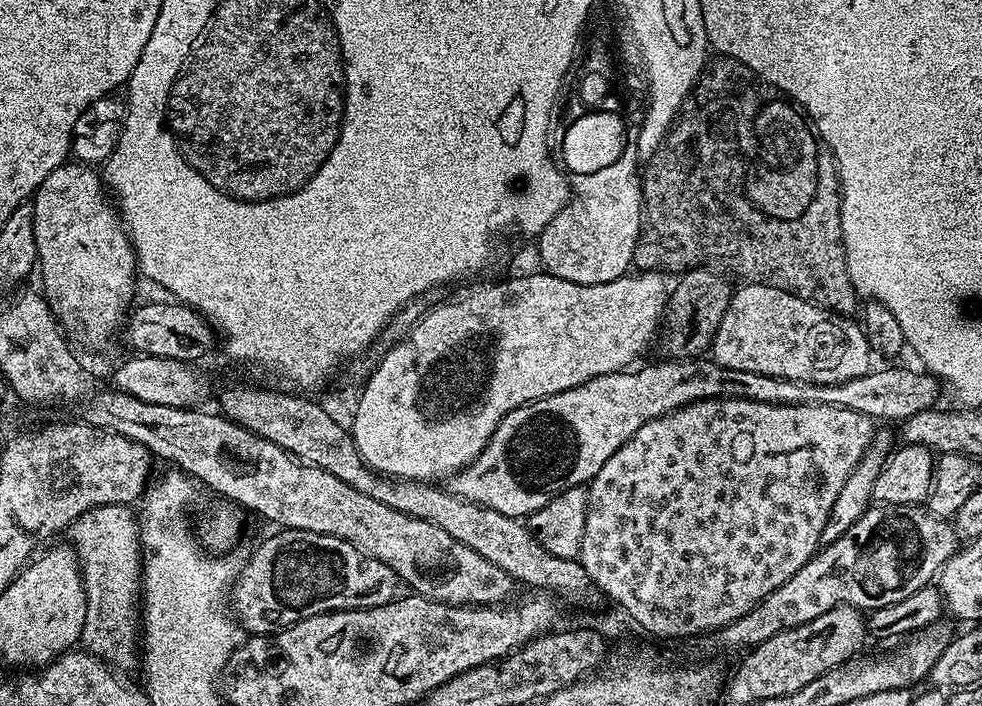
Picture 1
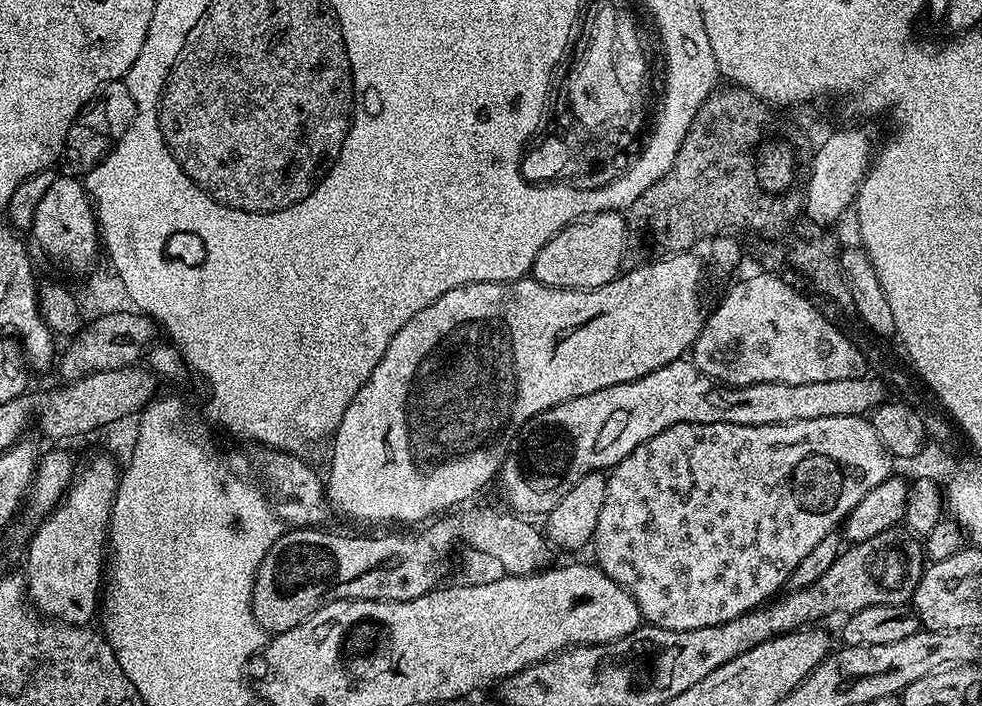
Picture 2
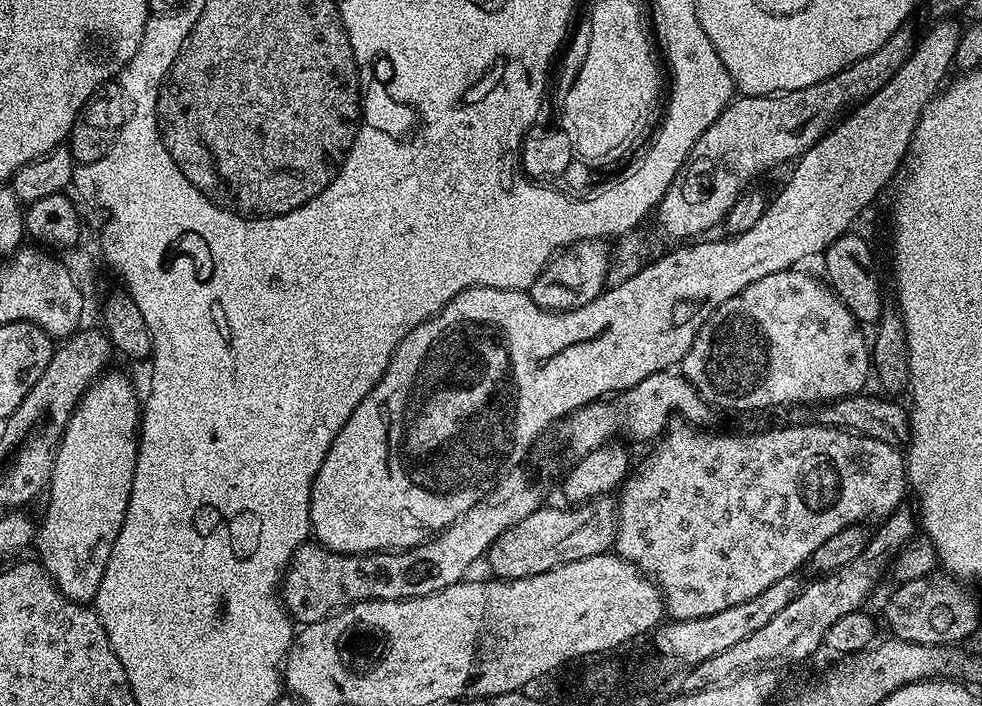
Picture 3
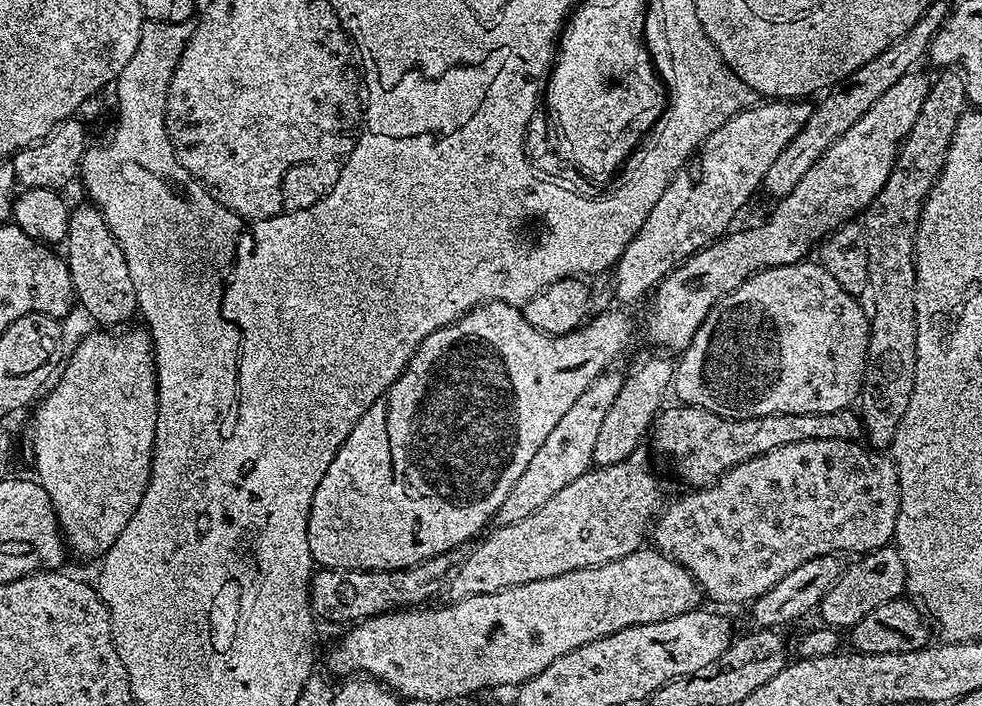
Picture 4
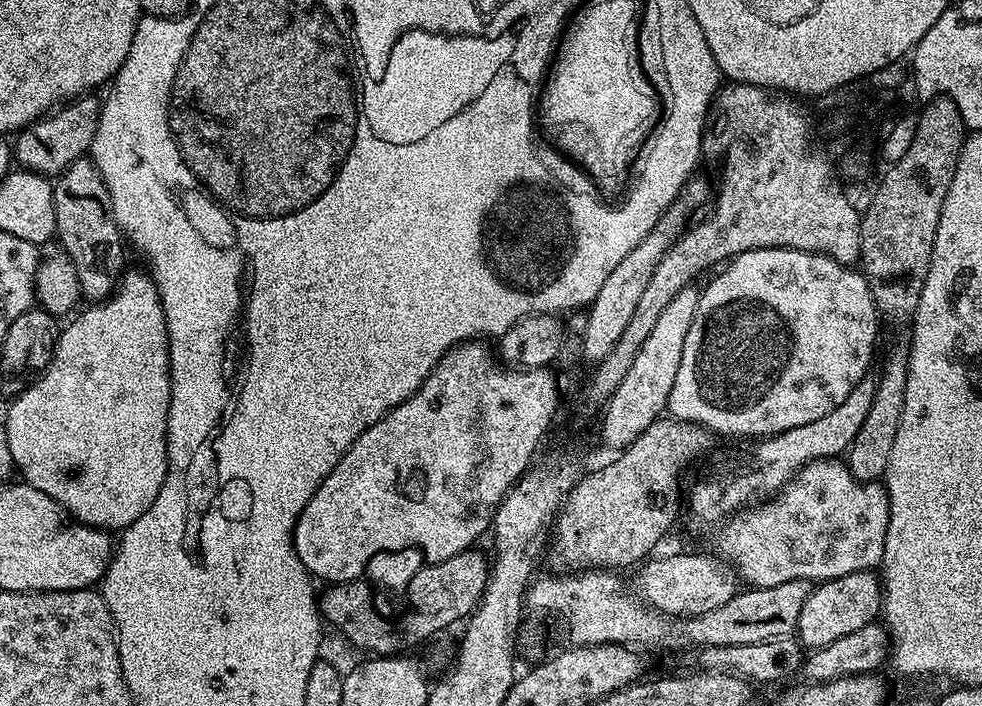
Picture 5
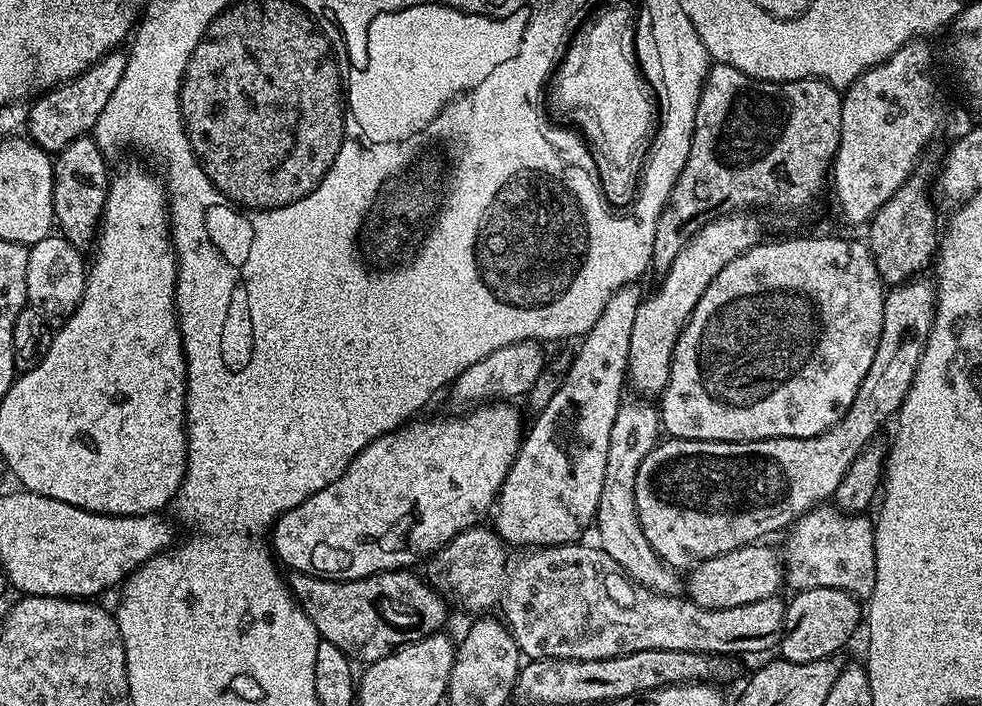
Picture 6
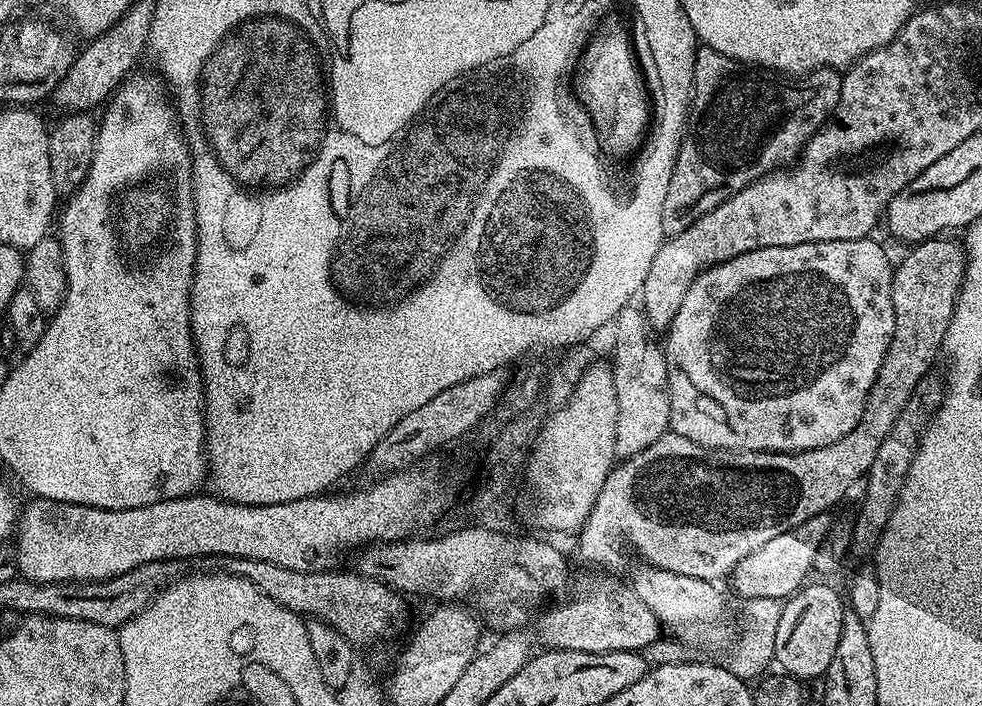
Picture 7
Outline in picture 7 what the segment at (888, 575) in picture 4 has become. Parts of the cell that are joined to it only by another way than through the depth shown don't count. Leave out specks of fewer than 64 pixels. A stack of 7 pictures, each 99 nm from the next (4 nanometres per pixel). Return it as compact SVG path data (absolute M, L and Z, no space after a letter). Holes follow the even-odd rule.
M805 583L799 592L783 601L778 618L778 630L774 633L775 667L783 675L793 676L795 680L801 682L819 681L830 666L830 658L834 658L838 638L842 636L846 611L845 597L843 595L840 597L828 585L831 583L812 583Z

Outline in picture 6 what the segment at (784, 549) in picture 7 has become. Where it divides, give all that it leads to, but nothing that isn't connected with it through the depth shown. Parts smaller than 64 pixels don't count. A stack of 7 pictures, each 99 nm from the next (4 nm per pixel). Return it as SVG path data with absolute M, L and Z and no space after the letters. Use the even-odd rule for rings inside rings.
M757 542L747 544L744 548L730 550L721 556L710 558L706 562L697 564L691 569L689 580L686 580L686 592L693 604L699 608L729 608L730 606L746 606L750 602L762 602L762 598L770 598L777 595L786 580L786 565L779 551L767 548L767 543Z

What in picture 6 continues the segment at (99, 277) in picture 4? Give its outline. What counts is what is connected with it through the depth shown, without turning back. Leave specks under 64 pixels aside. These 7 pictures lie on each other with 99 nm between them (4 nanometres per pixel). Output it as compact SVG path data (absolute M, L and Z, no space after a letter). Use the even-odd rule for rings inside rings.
M91 135L80 136L62 151L55 153L52 162L54 182L54 220L62 235L77 246L93 239L98 221L104 215L104 199L108 197L110 171L104 161L105 153Z

